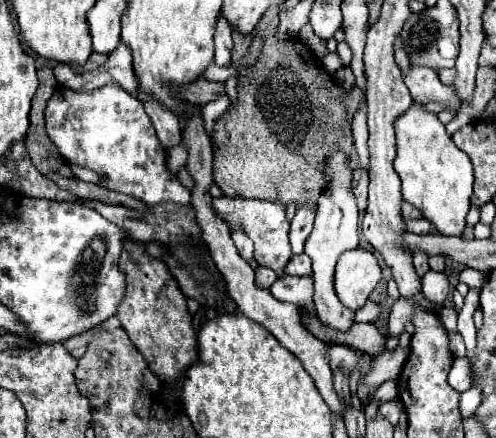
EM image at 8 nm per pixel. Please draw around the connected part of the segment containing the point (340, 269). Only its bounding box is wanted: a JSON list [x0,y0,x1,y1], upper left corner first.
[336,249,382,311]

